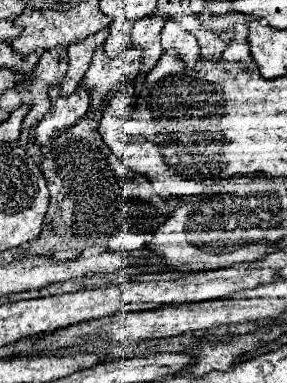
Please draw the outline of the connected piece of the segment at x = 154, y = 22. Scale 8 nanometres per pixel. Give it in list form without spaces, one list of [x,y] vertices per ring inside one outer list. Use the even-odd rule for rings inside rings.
[[[156,12],[154,16],[150,18],[142,18],[134,24],[134,30],[132,30],[132,44],[134,46],[142,46],[142,48],[148,48],[148,46],[154,46],[158,44],[160,40],[160,30],[162,30],[162,18],[164,14]]]

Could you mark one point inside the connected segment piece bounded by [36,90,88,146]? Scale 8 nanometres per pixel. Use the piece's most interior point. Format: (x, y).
(64, 112)

